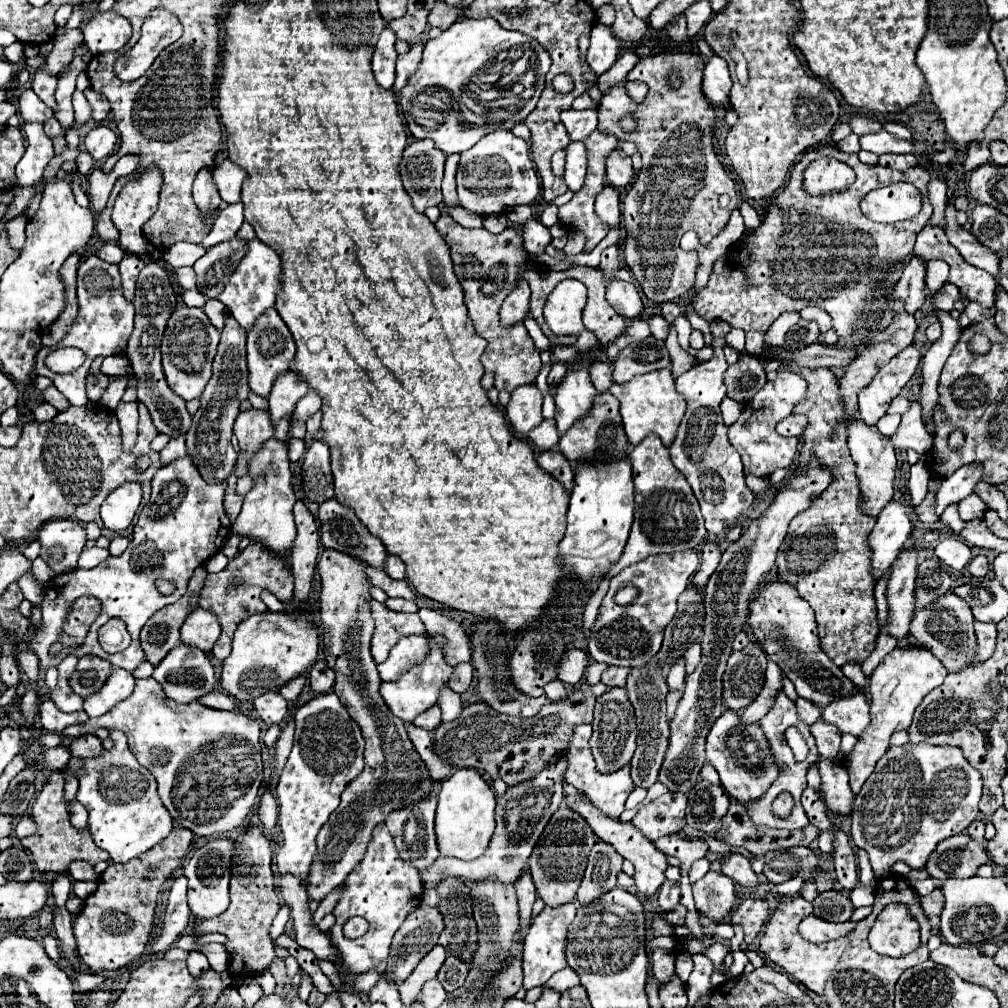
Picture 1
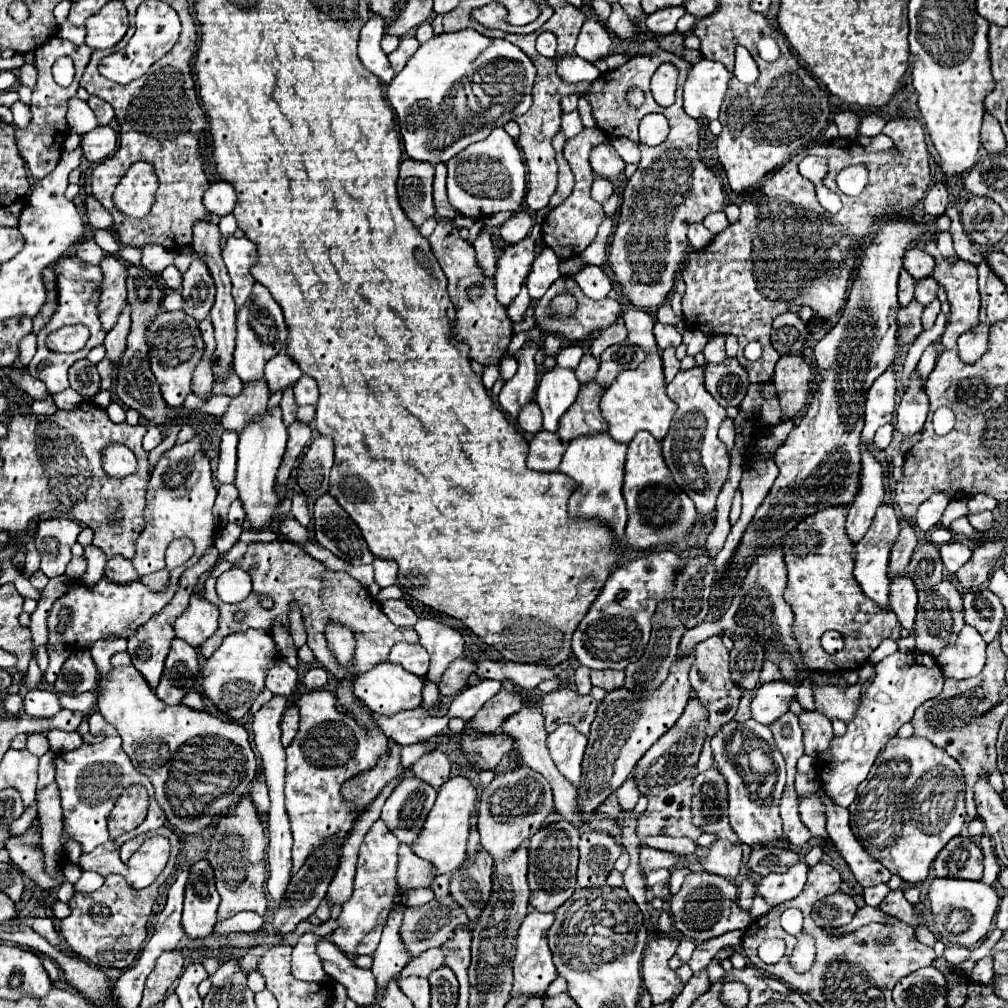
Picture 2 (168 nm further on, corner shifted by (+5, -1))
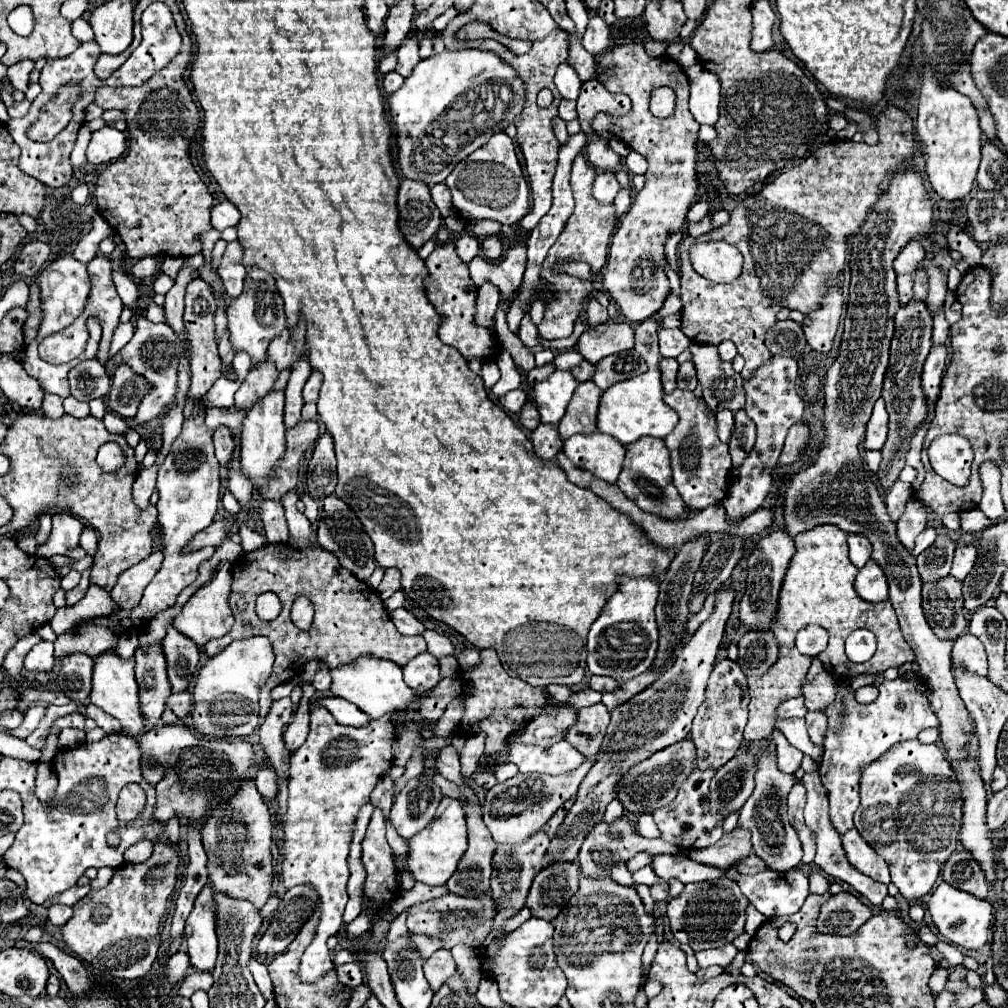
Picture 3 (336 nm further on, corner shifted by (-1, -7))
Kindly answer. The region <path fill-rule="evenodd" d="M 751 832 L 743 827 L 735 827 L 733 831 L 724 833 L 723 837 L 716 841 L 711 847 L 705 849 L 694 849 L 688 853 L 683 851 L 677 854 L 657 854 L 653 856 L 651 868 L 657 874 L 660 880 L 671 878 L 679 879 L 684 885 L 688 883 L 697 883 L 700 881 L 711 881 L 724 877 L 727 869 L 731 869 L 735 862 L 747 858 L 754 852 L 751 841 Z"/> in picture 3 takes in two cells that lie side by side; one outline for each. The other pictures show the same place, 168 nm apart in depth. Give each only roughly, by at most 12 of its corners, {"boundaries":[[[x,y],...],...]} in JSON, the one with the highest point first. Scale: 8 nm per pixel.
{"boundaries":[[[751,832],[724,833],[711,847],[689,851],[696,863],[727,870],[754,852]],[[683,851],[653,856],[660,880],[684,885],[724,877],[726,870],[696,863]]]}

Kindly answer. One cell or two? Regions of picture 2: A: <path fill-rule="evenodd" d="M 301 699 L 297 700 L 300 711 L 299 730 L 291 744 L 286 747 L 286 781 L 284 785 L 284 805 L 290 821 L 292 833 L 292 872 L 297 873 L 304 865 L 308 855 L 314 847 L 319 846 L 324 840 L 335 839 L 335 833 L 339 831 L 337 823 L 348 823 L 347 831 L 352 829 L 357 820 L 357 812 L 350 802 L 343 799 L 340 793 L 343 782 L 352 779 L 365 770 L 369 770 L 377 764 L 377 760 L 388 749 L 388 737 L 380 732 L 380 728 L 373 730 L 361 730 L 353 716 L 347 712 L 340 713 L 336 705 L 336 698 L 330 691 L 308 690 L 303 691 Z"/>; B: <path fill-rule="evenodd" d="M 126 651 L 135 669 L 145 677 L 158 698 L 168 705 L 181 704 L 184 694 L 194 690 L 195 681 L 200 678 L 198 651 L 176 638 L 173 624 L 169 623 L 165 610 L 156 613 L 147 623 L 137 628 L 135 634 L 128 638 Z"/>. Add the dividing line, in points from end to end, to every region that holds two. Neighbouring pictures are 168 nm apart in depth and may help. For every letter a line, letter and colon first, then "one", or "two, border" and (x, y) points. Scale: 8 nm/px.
A: one
B: two, border (175, 637), (166, 654), (160, 679), (154, 689)

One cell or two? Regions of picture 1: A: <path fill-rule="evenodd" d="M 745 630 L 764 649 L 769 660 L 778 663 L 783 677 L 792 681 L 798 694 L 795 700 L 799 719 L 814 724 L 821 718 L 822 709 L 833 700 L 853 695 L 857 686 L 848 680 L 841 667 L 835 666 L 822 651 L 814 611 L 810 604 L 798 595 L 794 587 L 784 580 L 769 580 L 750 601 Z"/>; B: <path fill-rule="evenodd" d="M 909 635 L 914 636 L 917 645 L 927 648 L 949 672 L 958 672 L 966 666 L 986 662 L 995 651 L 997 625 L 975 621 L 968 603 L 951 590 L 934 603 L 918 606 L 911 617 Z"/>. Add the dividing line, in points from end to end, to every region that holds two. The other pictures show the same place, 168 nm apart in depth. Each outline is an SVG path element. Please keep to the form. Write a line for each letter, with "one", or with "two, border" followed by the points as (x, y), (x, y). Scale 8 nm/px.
A: two, border (799, 697), (808, 699), (823, 708)
B: two, border (975, 621), (973, 629), (976, 651), (968, 661), (969, 664)

